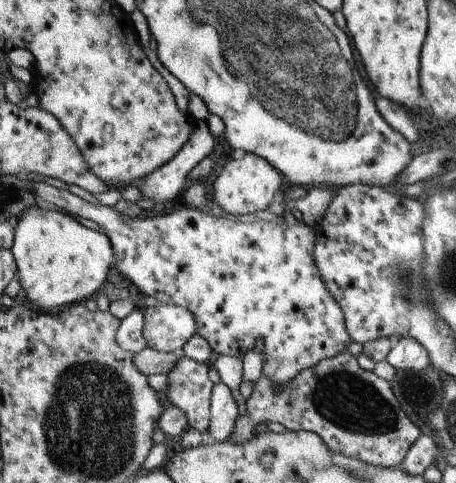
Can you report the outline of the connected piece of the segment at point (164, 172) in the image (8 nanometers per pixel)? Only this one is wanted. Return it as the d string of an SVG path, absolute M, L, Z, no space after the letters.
M198 120L198 128L190 134L190 141L182 150L160 169L144 177L139 188L142 198L160 206L176 198L187 186L186 178L192 168L212 153L214 139L207 121Z

